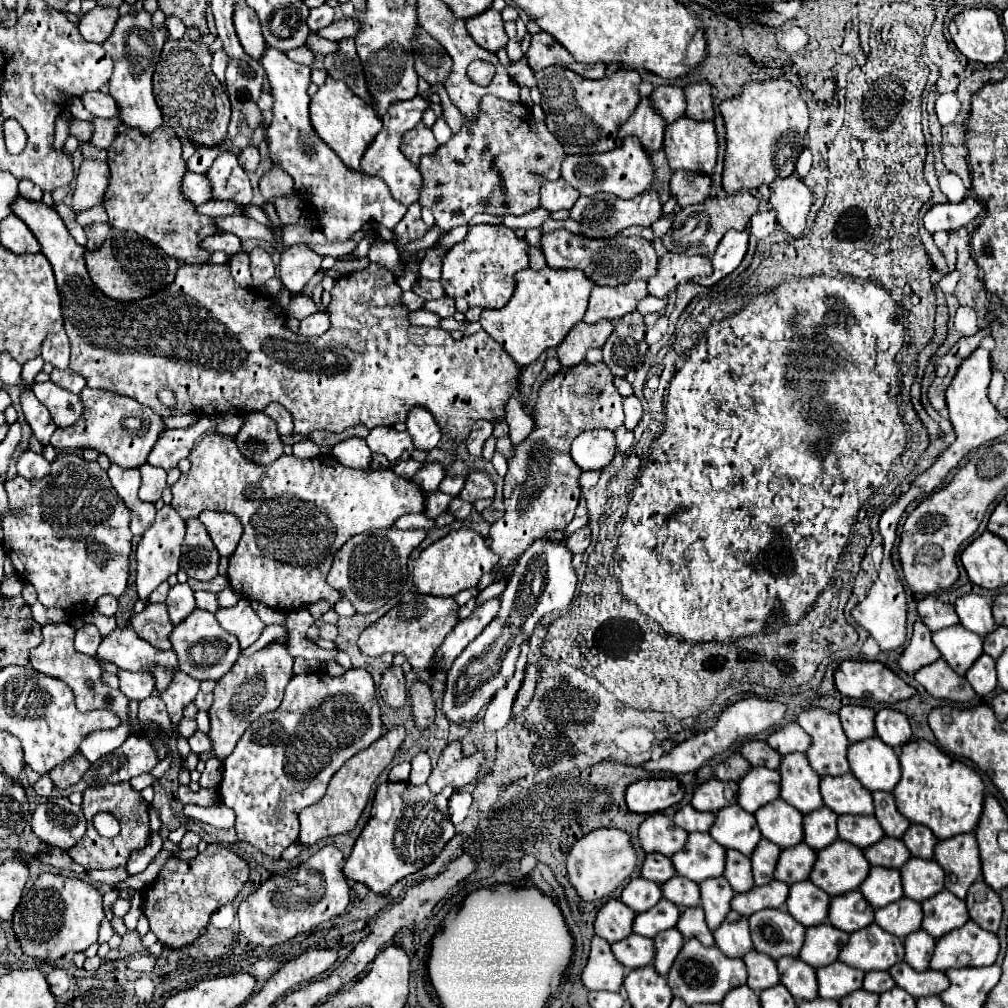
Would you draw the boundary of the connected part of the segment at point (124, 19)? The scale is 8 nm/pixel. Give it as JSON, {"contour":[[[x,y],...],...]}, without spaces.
{"contour":[[[145,10],[135,16],[133,14],[121,16],[115,24],[113,34],[103,44],[105,52],[113,58],[113,76],[109,80],[109,94],[117,102],[119,120],[129,128],[139,128],[141,134],[151,134],[155,128],[163,124],[163,116],[155,102],[151,86],[151,76],[159,62],[163,44],[165,44],[165,32],[153,28],[151,14],[147,14]]]}

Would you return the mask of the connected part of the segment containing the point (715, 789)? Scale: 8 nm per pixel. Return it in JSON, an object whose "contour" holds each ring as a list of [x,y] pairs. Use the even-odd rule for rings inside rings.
{"contour":[[[707,780],[703,782],[695,794],[693,794],[693,800],[691,800],[691,806],[695,810],[701,810],[701,812],[717,812],[725,806],[729,806],[729,800],[725,798],[725,788],[731,788],[733,792],[737,792],[737,784],[735,782],[721,782],[721,780]]]}

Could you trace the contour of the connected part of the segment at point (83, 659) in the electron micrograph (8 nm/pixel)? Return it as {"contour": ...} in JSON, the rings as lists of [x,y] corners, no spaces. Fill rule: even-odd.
{"contour":[[[49,624],[43,626],[43,642],[33,648],[33,652],[29,654],[29,666],[35,672],[41,672],[45,676],[53,676],[59,678],[61,682],[65,682],[73,694],[75,694],[75,704],[81,712],[87,710],[95,710],[95,708],[107,708],[111,712],[115,712],[121,722],[131,724],[131,732],[133,734],[143,734],[141,726],[137,724],[137,720],[129,718],[129,698],[125,694],[121,694],[119,690],[113,690],[109,686],[105,686],[99,678],[103,674],[103,670],[99,668],[97,660],[91,656],[83,656],[75,650],[73,646],[73,638],[75,638],[75,628],[71,624]]]}

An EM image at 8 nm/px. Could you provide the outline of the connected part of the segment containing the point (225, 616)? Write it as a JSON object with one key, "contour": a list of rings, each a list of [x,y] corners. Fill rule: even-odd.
{"contour":[[[241,598],[239,604],[233,608],[217,610],[215,618],[223,630],[237,636],[241,650],[249,648],[261,636],[261,632],[265,628],[265,624],[259,620],[259,616],[253,612],[253,608],[249,606],[249,602],[245,598]]]}

